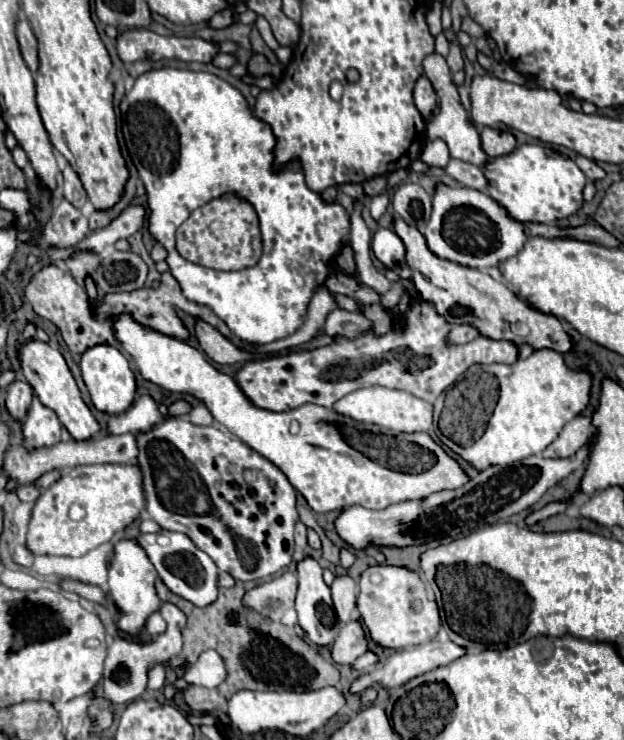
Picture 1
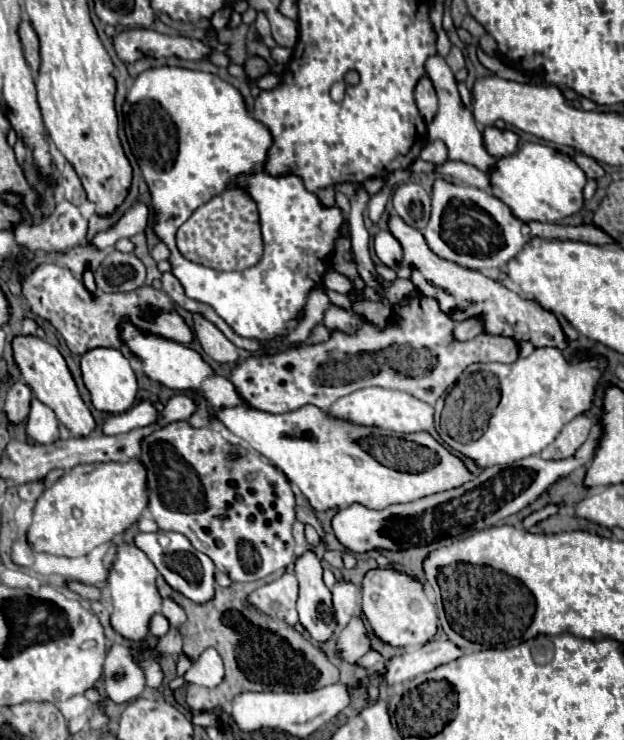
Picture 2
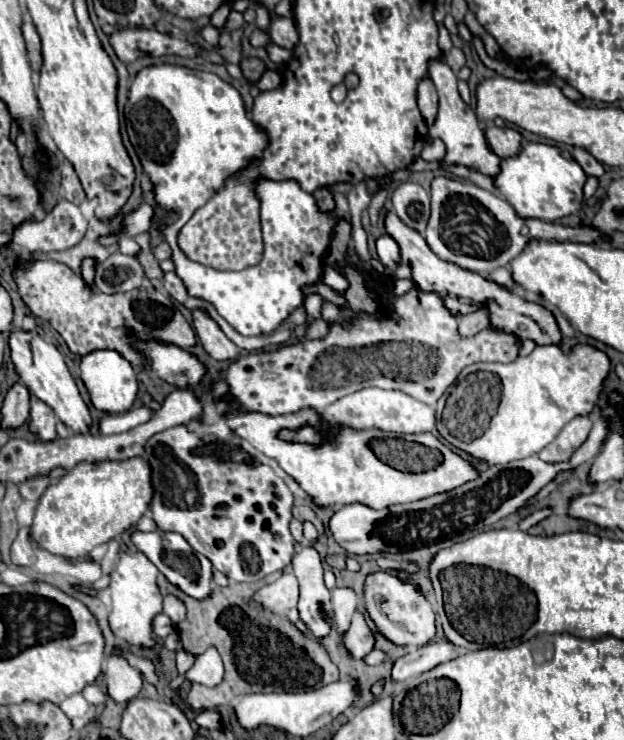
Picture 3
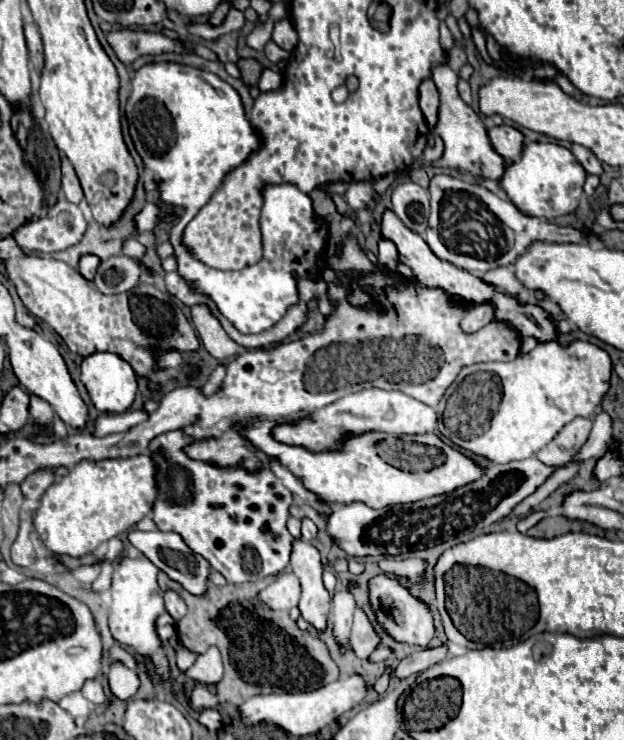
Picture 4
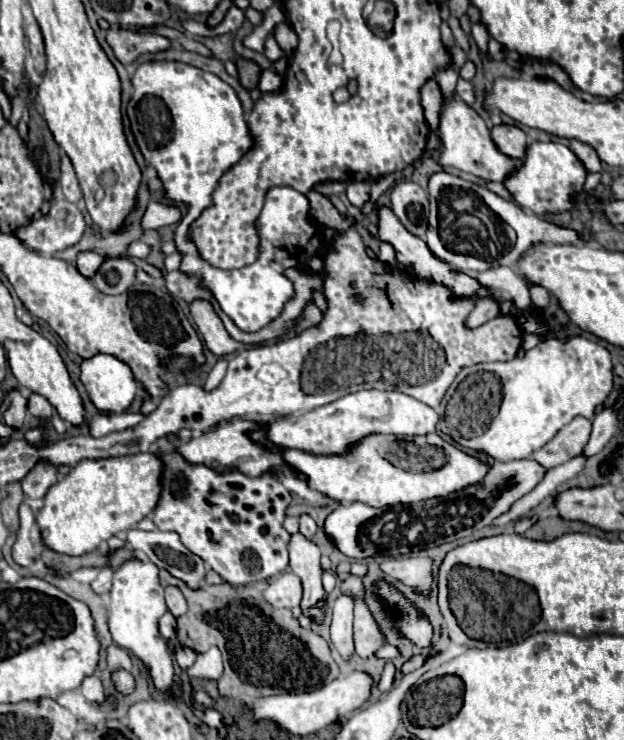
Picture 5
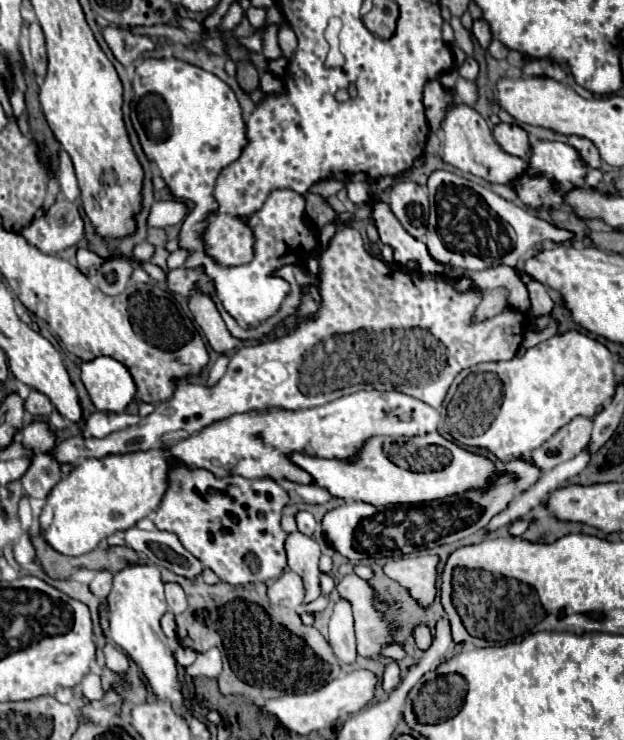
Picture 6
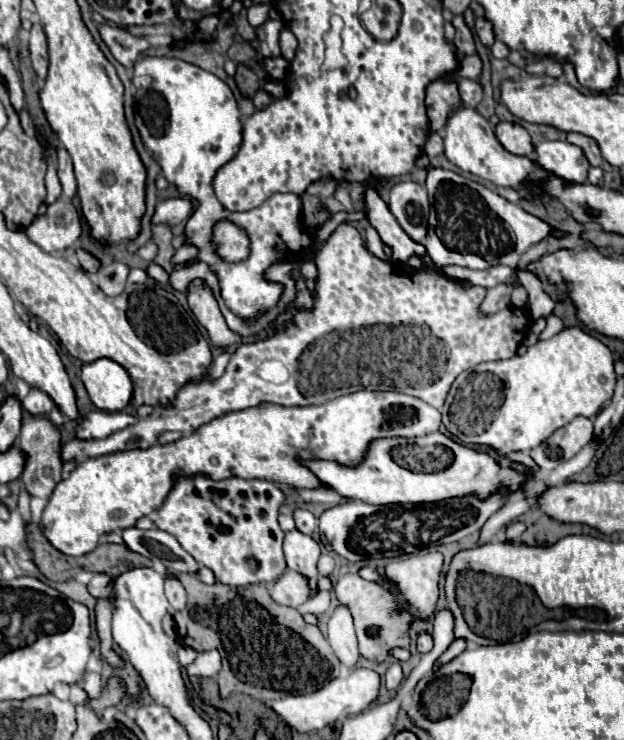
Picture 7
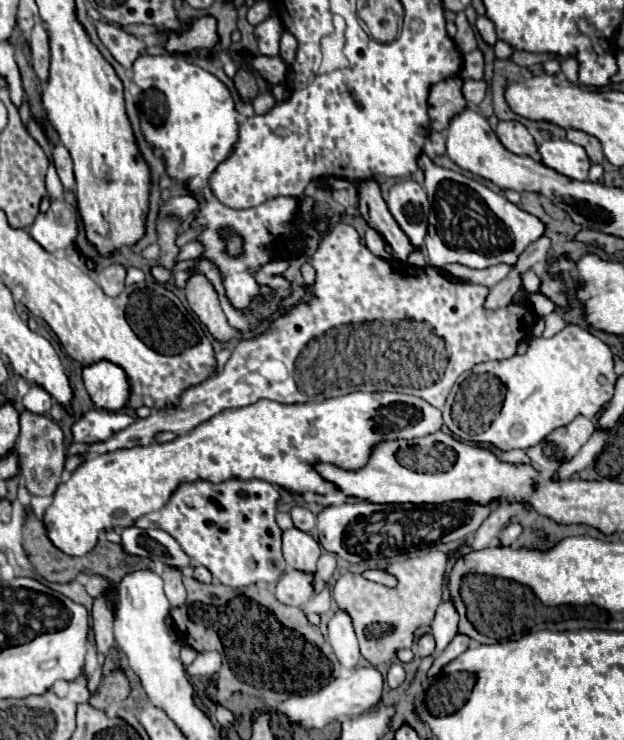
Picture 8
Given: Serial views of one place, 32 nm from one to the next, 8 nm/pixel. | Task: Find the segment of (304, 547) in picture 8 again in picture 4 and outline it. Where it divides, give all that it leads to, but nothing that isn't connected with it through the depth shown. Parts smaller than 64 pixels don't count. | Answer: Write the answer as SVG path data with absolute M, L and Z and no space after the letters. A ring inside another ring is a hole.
M294 538L290 566L302 584L300 612L316 630L322 632L330 614L330 594L322 584L322 562L318 548L302 538Z

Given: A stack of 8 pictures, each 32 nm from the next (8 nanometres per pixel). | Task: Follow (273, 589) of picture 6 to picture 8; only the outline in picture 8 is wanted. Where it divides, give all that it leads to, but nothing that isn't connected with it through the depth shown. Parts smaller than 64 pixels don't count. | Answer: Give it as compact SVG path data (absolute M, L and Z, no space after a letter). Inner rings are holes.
M286 570L286 574L278 580L274 596L288 606L302 606L310 600L312 590L314 590L314 574L308 576L308 572Z

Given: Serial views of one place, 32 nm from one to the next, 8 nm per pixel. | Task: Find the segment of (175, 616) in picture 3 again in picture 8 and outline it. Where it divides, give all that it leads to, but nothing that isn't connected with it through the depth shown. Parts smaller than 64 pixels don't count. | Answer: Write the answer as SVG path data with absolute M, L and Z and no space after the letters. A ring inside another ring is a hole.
M164 566L162 580L164 580L164 592L166 592L170 604L172 606L182 606L184 600L186 600L186 588L182 584L182 570Z

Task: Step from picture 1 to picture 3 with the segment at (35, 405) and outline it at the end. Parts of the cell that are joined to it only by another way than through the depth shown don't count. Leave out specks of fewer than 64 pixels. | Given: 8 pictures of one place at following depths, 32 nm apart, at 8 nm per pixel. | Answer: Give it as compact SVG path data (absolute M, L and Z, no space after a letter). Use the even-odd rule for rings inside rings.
M36 396L30 398L30 430L44 442L56 438L56 416L48 404L38 400Z

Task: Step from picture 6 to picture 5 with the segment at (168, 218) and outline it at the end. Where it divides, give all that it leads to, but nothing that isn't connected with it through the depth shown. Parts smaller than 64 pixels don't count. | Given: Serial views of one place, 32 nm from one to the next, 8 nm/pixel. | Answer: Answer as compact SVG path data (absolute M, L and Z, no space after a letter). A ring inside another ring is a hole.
M150 202L144 218L142 218L142 226L144 230L148 228L162 228L162 226L170 226L170 224L178 224L182 218L182 212L178 206L174 204L162 204L162 202Z

